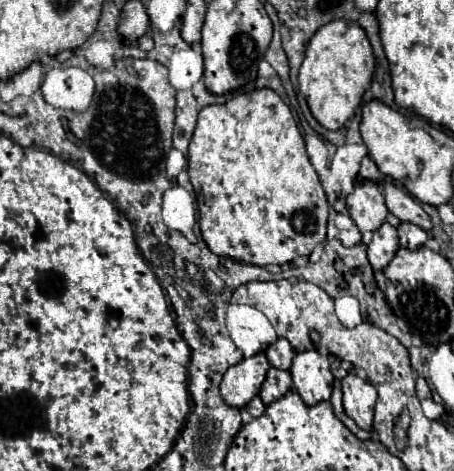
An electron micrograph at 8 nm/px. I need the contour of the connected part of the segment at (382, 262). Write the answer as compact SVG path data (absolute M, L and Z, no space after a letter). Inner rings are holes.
M384 223L378 231L372 233L372 241L368 245L368 261L374 273L382 273L384 267L394 259L398 251L398 233L392 225Z

